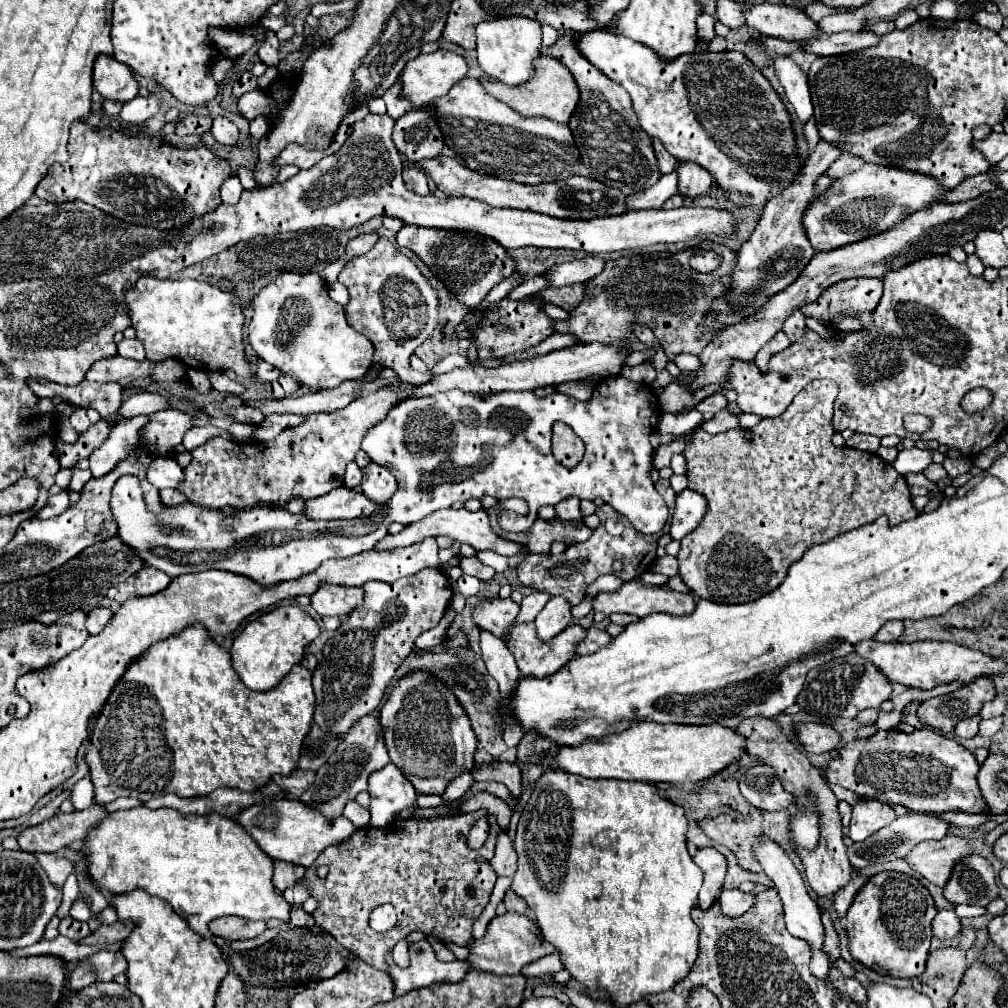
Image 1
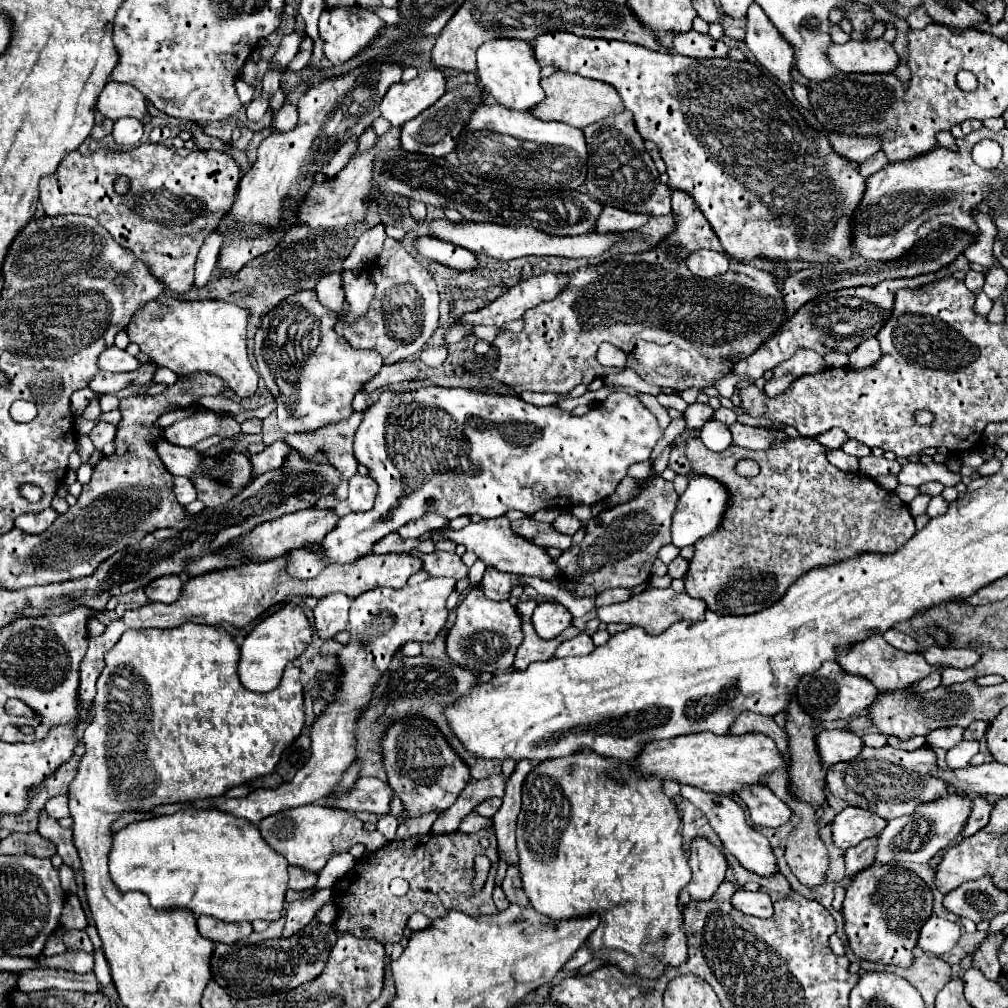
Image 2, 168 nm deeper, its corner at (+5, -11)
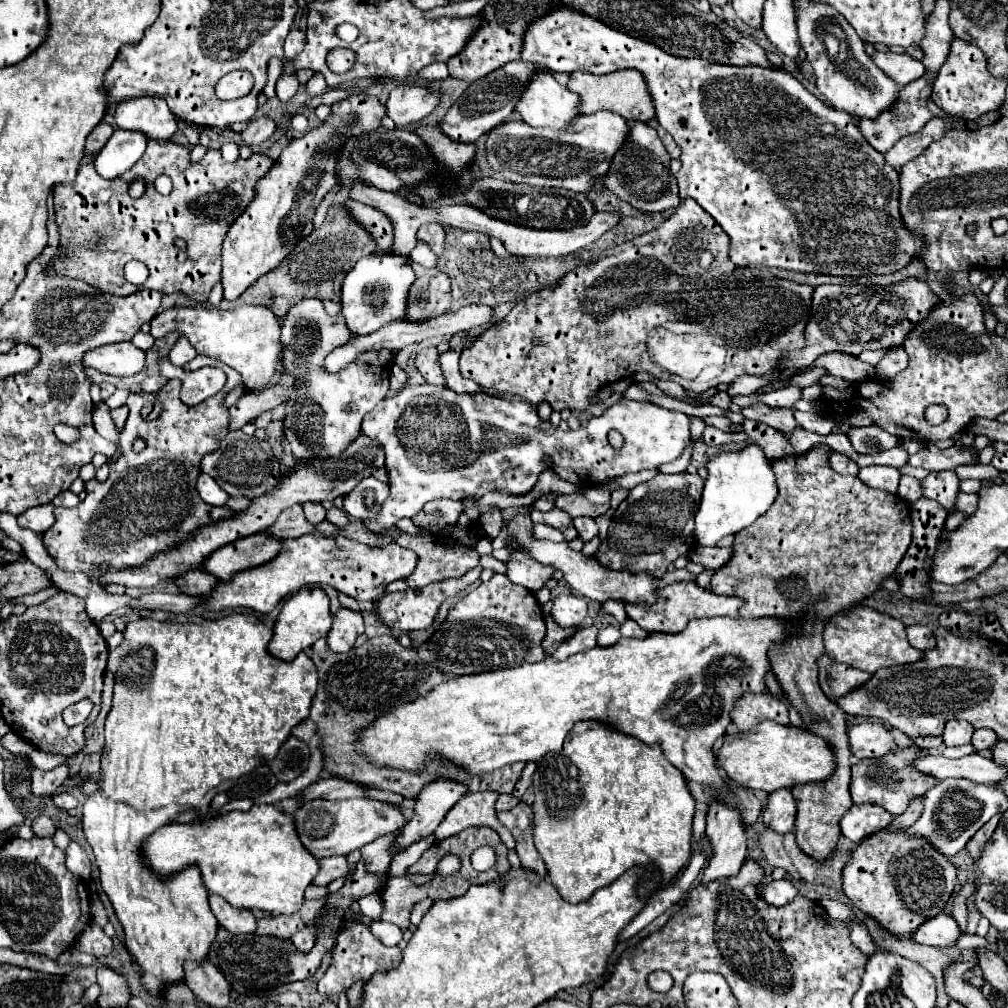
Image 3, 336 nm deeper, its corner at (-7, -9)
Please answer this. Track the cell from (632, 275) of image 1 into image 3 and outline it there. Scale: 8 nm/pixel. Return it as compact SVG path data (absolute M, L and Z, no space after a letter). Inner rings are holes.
M684 199L678 205L678 209L674 211L674 215L670 219L666 219L660 227L656 227L654 231L634 237L632 241L626 241L610 257L576 267L574 271L566 273L554 287L542 289L538 293L528 295L528 299L518 301L502 321L492 323L478 337L478 341L474 343L472 349L462 351L460 373L466 379L476 381L484 389L494 389L500 393L514 393L518 397L524 397L532 405L546 401L558 413L564 409L576 411L576 409L588 407L590 397L598 389L608 387L622 379L630 379L638 371L648 371L648 373L656 375L658 379L676 379L676 383L680 383L680 385L684 385L686 381L692 381L694 393L702 393L710 387L716 387L718 383L732 383L740 375L768 375L780 365L784 351L794 351L794 349L804 347L804 327L810 319L810 305L812 305L814 289L810 285L798 285L798 283L792 283L786 279L772 277L772 273L768 273L768 271L762 273L752 267L734 265L728 257L728 239L730 237L724 233L724 229L694 199ZM534 337L540 339L540 345L536 345L536 347L532 345Z

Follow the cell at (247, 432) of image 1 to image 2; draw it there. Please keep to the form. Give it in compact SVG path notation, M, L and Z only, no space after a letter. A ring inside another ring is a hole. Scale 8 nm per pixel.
M352 413L346 421L340 421L336 425L328 425L310 433L294 433L286 435L284 443L288 443L292 449L304 453L304 455L318 455L324 453L324 457L330 459L330 463L340 469L342 481L335 490L340 500L348 497L348 479L358 473L358 461L352 453L352 437L362 423L364 413Z

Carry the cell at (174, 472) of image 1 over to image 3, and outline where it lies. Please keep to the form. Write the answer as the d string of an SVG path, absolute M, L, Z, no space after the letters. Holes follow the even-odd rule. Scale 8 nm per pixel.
M200 475L198 483L196 483L196 489L200 491L200 497L210 503L210 505L220 505L224 507L226 501L228 501L228 493L220 489L220 485L210 477L210 475Z

